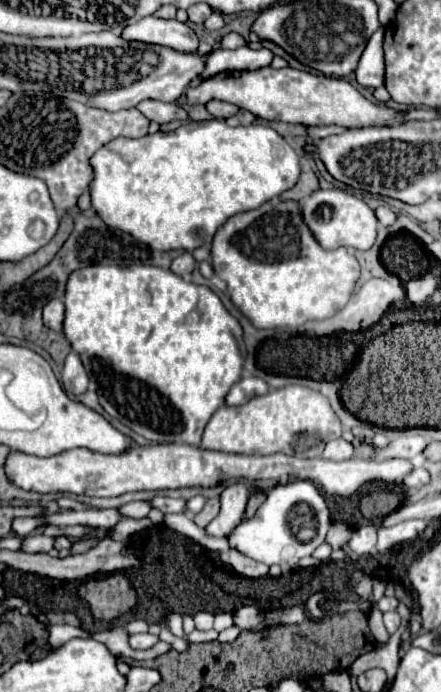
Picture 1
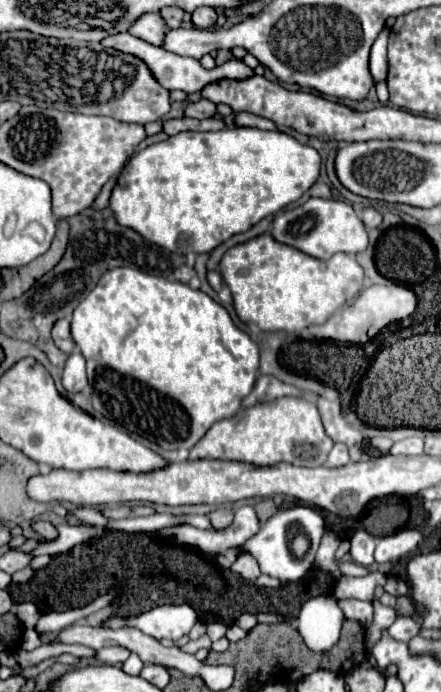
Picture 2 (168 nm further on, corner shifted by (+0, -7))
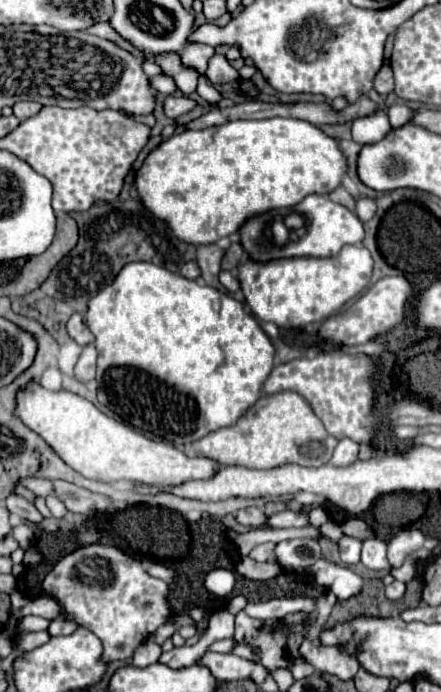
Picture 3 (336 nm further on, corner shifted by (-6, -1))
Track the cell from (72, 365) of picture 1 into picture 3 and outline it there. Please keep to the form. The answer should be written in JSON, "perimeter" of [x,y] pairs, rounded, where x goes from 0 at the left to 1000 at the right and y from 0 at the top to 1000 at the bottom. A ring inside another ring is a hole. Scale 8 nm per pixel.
{"perimeter":[[[200,497],[181,509],[181,517],[168,529],[168,543],[181,552],[204,552],[204,549],[213,549],[213,532],[218,532],[218,506],[209,497]]]}

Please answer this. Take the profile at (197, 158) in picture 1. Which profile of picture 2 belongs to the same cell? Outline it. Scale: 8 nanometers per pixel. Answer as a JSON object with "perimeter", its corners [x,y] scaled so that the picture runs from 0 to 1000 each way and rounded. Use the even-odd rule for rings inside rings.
{"perimeter":[[[508,185],[494,191],[408,191],[372,205],[358,205],[358,208],[327,214],[317,223],[308,223],[295,231],[295,237],[277,246],[268,266],[254,275],[249,301],[263,312],[263,318],[272,318],[272,324],[304,329],[331,347],[345,347],[345,353],[363,353],[367,358],[381,358],[385,364],[399,364],[399,367],[426,367],[426,364],[467,367],[467,364],[485,361],[490,355],[499,355],[503,350],[512,350],[517,344],[526,344],[531,338],[567,332],[594,315],[617,312],[617,309],[635,306],[644,298],[671,292],[698,272],[707,272],[717,266],[717,260],[726,254],[726,237],[730,237],[730,228],[717,214],[707,214],[698,208],[680,208],[667,197],[658,197],[649,191],[608,191],[608,188],[585,188],[585,185]]]}

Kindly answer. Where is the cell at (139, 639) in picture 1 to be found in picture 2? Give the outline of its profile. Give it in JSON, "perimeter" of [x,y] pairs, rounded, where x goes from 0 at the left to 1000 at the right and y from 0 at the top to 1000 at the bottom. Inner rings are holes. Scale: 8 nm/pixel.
{"perimeter":[[[249,934],[249,936],[227,936],[218,939],[213,951],[222,951],[236,960],[277,960],[286,951],[295,948],[295,942],[286,936],[272,934]]]}

